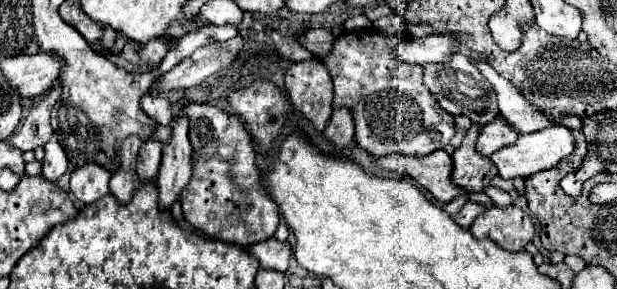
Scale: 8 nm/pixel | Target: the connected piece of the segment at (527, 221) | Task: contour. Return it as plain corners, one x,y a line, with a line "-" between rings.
516,205
508,207
490,207
470,227
474,231
486,231
486,237
492,239
506,251
524,251
524,247
534,237
534,223
526,211

